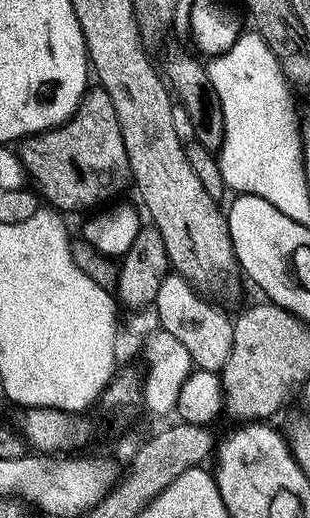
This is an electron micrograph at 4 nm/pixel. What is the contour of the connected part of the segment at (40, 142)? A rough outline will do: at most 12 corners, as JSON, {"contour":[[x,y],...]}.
{"contour":[[108,90],[16,153],[59,213],[131,187]]}

